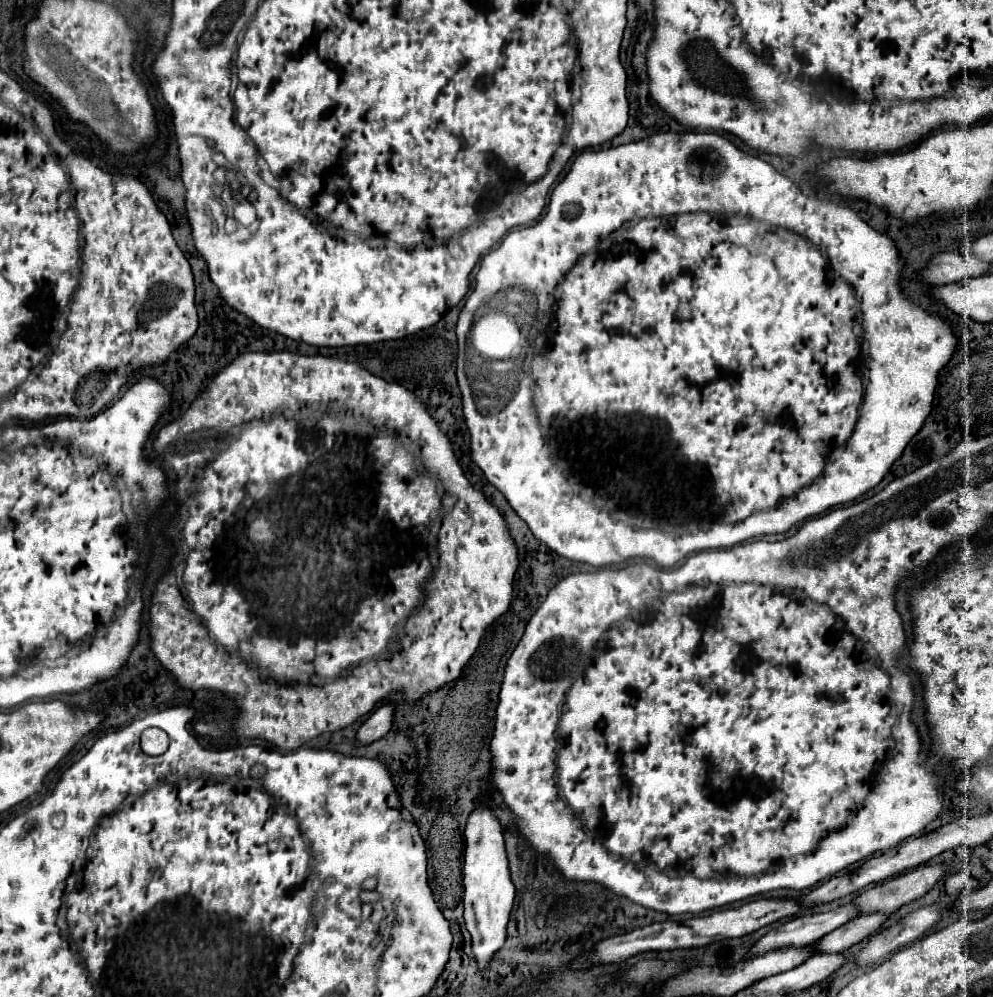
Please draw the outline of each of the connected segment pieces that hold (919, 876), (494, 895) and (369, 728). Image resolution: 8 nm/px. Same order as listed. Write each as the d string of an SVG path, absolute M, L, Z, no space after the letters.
M919 865L917 869L891 877L883 883L877 883L871 889L865 889L861 895L857 895L857 905L861 907L859 915L871 913L871 911L897 911L899 907L923 897L929 893L941 877L951 873L951 867L941 865Z
M479 805L467 819L465 827L465 863L463 863L463 905L467 931L473 937L473 953L481 969L487 967L489 959L497 949L503 947L507 937L505 927L513 909L515 887L509 875L509 861L505 855L505 843L499 821L491 815L485 805Z
M381 705L357 731L355 735L355 743L357 745L369 745L377 739L381 739L383 735L389 733L393 725L393 705Z

